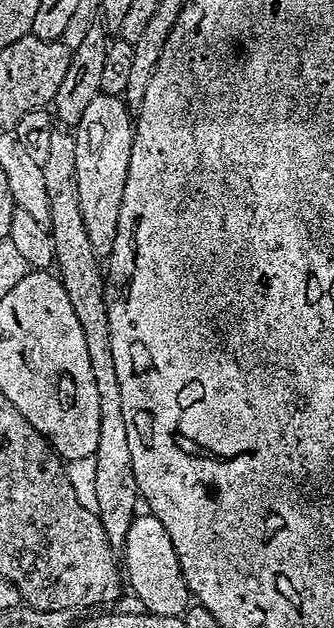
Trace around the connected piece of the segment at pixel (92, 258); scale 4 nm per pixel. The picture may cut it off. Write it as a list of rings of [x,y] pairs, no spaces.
[[[54,128],[47,163],[41,165],[47,186],[47,200],[51,206],[51,219],[47,228],[55,243],[55,273],[67,291],[67,299],[71,299],[75,319],[79,319],[83,340],[87,342],[87,356],[91,362],[95,387],[99,390],[99,447],[93,453],[95,492],[99,503],[96,514],[103,523],[109,546],[114,551],[121,551],[125,547],[127,531],[139,513],[139,494],[135,483],[135,467],[131,467],[131,451],[127,448],[127,423],[123,420],[119,374],[115,372],[115,359],[111,356],[111,323],[107,319],[105,302],[107,277],[97,252],[91,247],[87,223],[83,221],[83,210],[79,207],[79,179],[75,179],[76,146],[77,138],[68,128]]]

